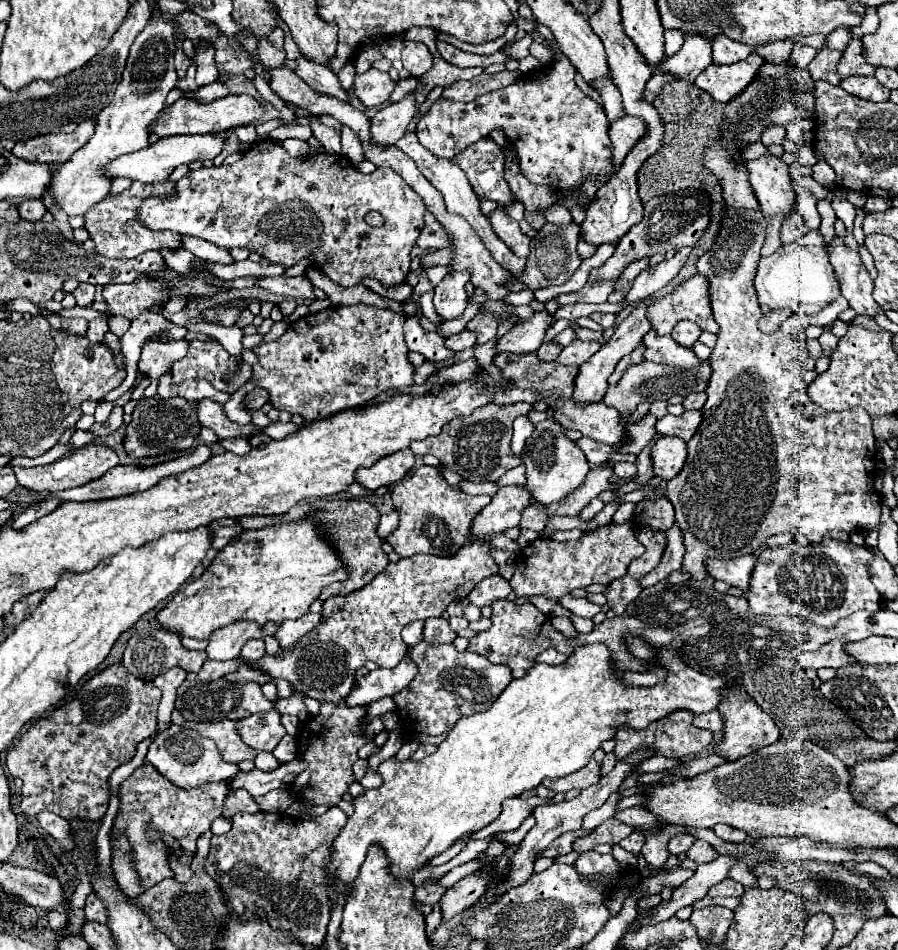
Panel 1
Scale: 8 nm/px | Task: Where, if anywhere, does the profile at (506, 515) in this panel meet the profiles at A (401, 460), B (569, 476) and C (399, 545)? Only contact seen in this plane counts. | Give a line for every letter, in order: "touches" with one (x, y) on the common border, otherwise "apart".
A: apart
B: touches (529, 492)
C: touches (474, 518)

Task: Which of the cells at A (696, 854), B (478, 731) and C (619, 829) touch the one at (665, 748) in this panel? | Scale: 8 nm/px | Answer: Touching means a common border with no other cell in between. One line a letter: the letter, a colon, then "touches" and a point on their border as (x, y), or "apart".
A: apart
B: touches (653, 720)
C: apart

